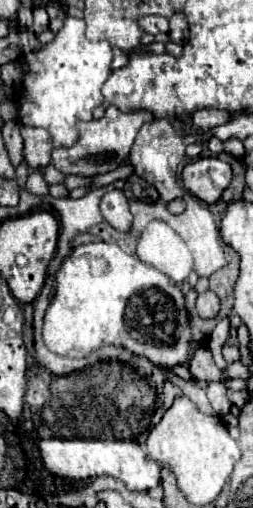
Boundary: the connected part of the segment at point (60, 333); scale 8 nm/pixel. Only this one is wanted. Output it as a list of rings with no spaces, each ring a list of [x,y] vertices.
[[[99,241],[75,247],[57,271],[55,297],[47,307],[43,323],[43,341],[53,353],[65,357],[87,357],[91,351],[103,345],[119,345],[135,355],[147,357],[155,365],[175,367],[189,361],[191,327],[185,297],[167,275],[139,261],[135,255],[127,255],[119,249],[119,245]]]

